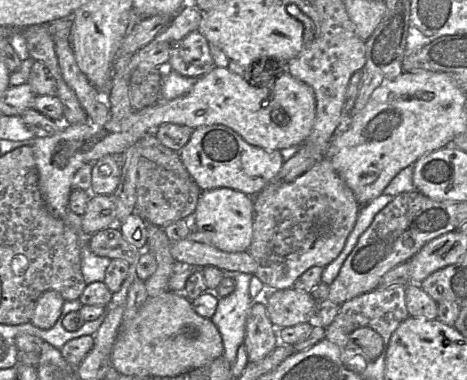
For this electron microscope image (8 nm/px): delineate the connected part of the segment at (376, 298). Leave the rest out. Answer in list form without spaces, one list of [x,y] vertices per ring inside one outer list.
[[[405,286],[378,287],[340,305],[333,322],[326,327],[325,339],[336,344],[341,353],[350,341],[350,333],[357,328],[368,327],[377,332],[382,340],[381,354],[386,355],[390,338],[399,325],[409,317],[406,307]]]

